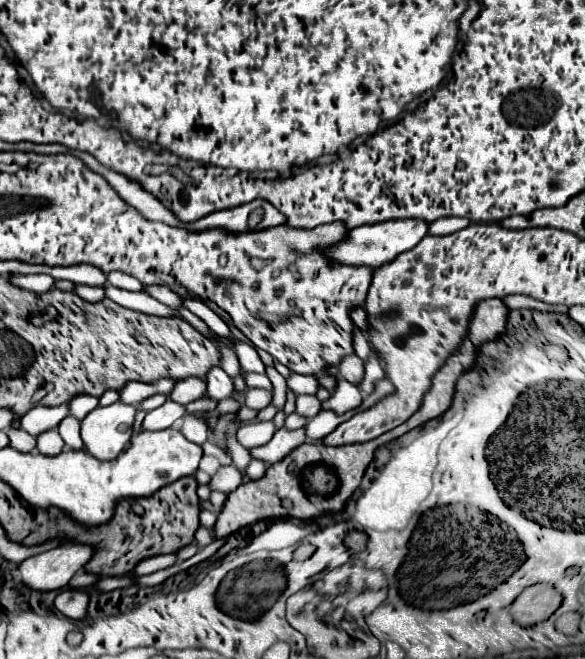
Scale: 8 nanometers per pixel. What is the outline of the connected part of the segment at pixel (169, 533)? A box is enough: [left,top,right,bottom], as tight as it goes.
[3,476,199,576]

